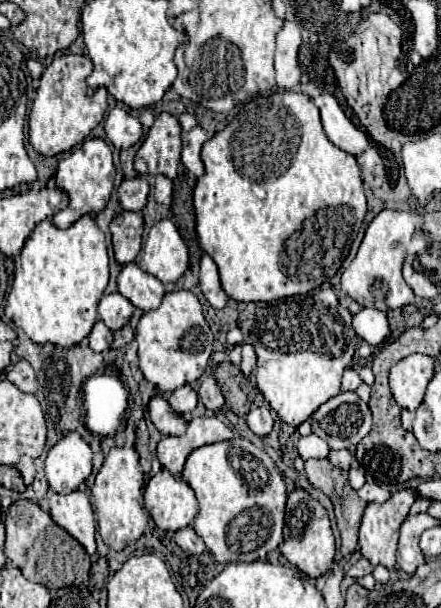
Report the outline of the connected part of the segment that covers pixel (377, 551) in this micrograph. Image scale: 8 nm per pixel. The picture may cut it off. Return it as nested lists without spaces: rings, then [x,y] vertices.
[[[401,489],[401,491],[393,493],[385,503],[367,505],[367,509],[363,513],[361,529],[359,529],[359,547],[361,547],[363,557],[367,557],[371,561],[371,565],[385,565],[387,569],[391,569],[395,565],[399,527],[401,527],[403,519],[409,515],[409,509],[415,499],[417,499],[417,493],[413,489]]]

